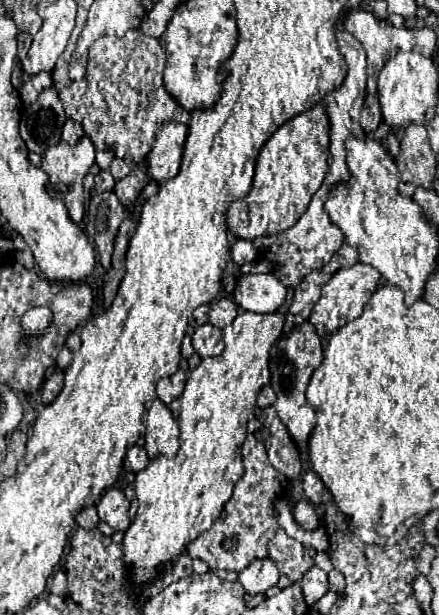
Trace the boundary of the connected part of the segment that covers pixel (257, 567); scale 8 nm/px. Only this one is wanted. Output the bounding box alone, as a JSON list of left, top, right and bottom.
[238,558,280,594]

